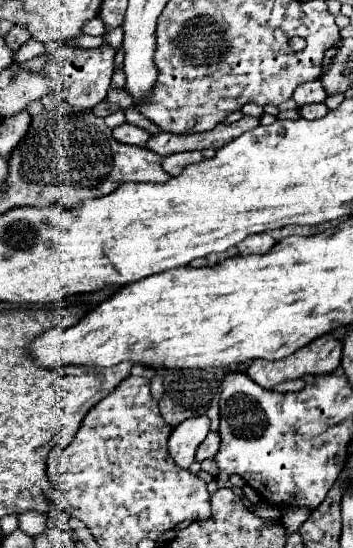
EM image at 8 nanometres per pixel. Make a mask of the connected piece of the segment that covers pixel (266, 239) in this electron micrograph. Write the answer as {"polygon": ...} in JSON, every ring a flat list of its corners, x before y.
{"polygon":[[257,233,257,235,251,235,245,241,241,241,237,245,237,249,241,255,263,255,273,245,275,245,275,239,269,233]]}

